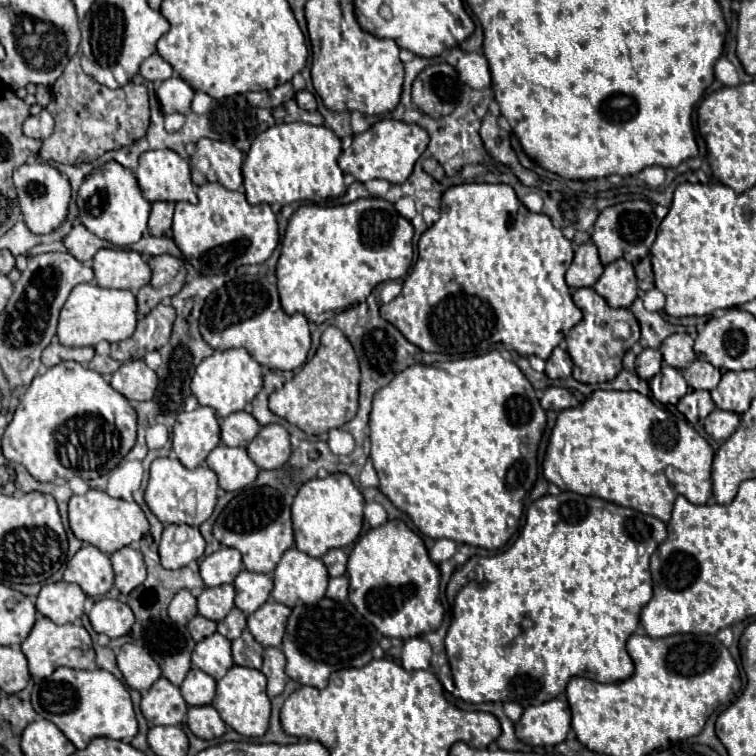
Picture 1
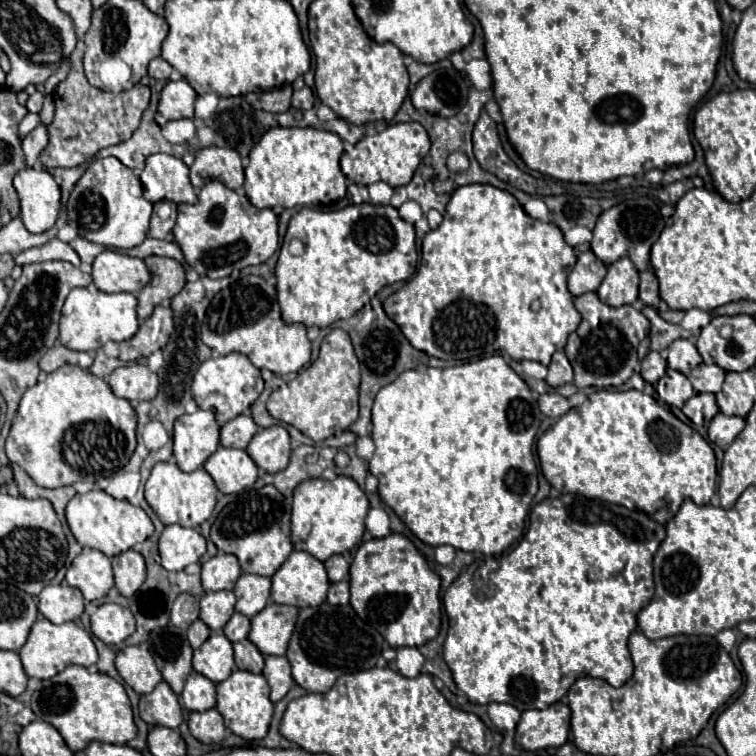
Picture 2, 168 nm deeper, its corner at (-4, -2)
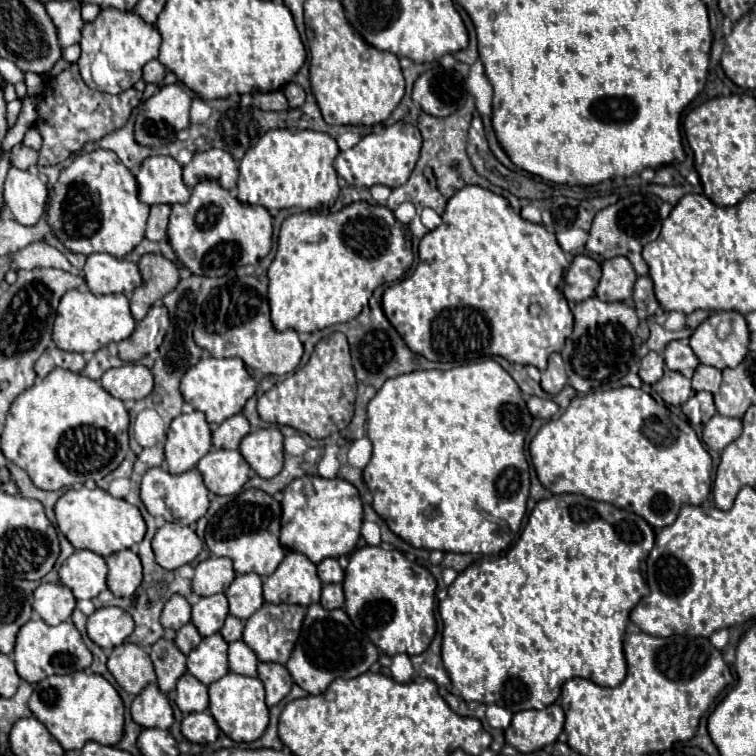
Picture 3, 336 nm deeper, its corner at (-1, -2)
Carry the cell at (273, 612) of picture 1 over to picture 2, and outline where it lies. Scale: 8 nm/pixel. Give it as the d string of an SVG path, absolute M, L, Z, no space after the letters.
M267 604L257 616L251 618L249 640L259 648L263 656L277 654L283 656L287 652L287 642L293 634L297 622L295 606L279 606Z

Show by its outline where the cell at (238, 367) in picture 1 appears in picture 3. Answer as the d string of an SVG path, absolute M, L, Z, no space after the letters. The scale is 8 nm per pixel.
M206 358L200 360L184 378L180 380L180 392L184 396L184 402L188 402L194 410L200 410L206 414L208 424L220 424L226 418L242 412L248 398L254 396L258 388L258 382L254 380L252 372L244 366L240 358Z

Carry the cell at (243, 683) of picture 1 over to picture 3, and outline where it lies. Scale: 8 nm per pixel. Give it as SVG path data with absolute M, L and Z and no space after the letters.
M228 672L224 678L208 686L208 712L216 718L220 730L234 742L252 742L260 738L268 726L268 706L264 704L264 686L258 678Z

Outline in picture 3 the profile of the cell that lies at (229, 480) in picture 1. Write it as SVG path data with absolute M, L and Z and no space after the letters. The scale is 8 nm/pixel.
M210 450L198 460L196 468L200 470L206 488L218 496L238 494L250 474L250 466L238 450Z

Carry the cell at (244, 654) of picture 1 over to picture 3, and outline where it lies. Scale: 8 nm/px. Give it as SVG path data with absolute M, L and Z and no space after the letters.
M242 640L232 642L228 646L228 662L230 662L230 670L236 672L236 674L256 676L258 658L256 658L256 654Z

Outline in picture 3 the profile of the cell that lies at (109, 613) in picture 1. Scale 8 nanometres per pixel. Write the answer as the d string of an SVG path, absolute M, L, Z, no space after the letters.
M106 606L88 618L86 630L90 640L106 650L120 646L132 634L134 622L126 610Z

